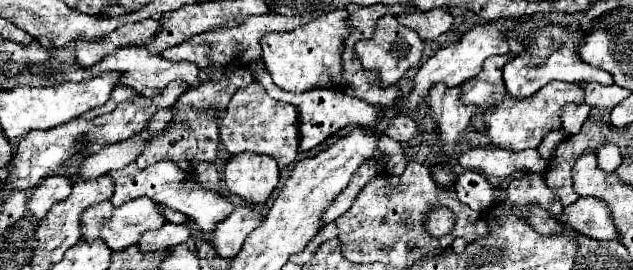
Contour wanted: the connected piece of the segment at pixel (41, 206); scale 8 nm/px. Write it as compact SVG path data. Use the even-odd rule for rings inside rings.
M62 175L46 177L30 193L28 209L32 211L32 215L36 219L42 219L54 203L64 201L66 197L70 197L70 193L72 193L72 181L68 177L62 177Z

